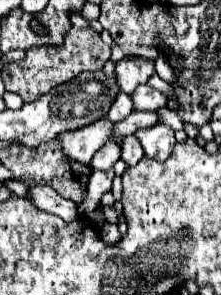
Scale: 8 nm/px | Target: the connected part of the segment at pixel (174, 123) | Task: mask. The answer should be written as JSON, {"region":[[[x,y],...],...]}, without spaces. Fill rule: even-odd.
{"region":[[[164,107],[158,110],[160,117],[160,123],[168,125],[174,131],[183,130],[184,122],[181,117],[174,111],[171,111],[168,107]]]}

